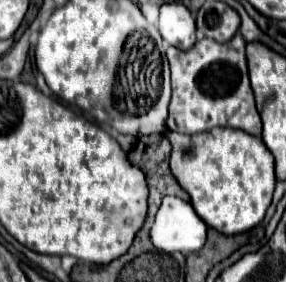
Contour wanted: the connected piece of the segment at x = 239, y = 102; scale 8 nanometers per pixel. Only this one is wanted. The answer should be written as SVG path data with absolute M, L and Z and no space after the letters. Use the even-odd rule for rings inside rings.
M234 35L224 45L210 37L202 37L188 51L168 47L166 57L172 69L172 103L169 104L166 126L170 131L194 135L214 127L232 127L260 137L262 123L250 89L244 47L246 41L242 35Z

